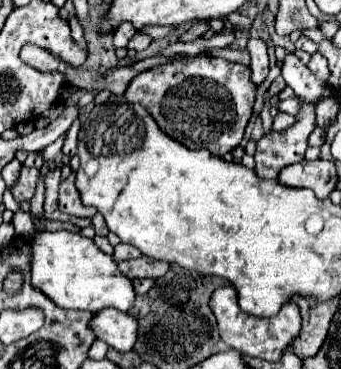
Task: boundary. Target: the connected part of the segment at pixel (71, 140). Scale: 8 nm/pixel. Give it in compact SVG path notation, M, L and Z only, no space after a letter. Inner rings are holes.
M75 119L73 121L73 125L69 127L69 131L67 131L67 137L65 137L65 145L63 145L63 155L67 155L67 157L73 157L75 153L77 153L77 133L79 133L81 128L81 123L79 119Z

